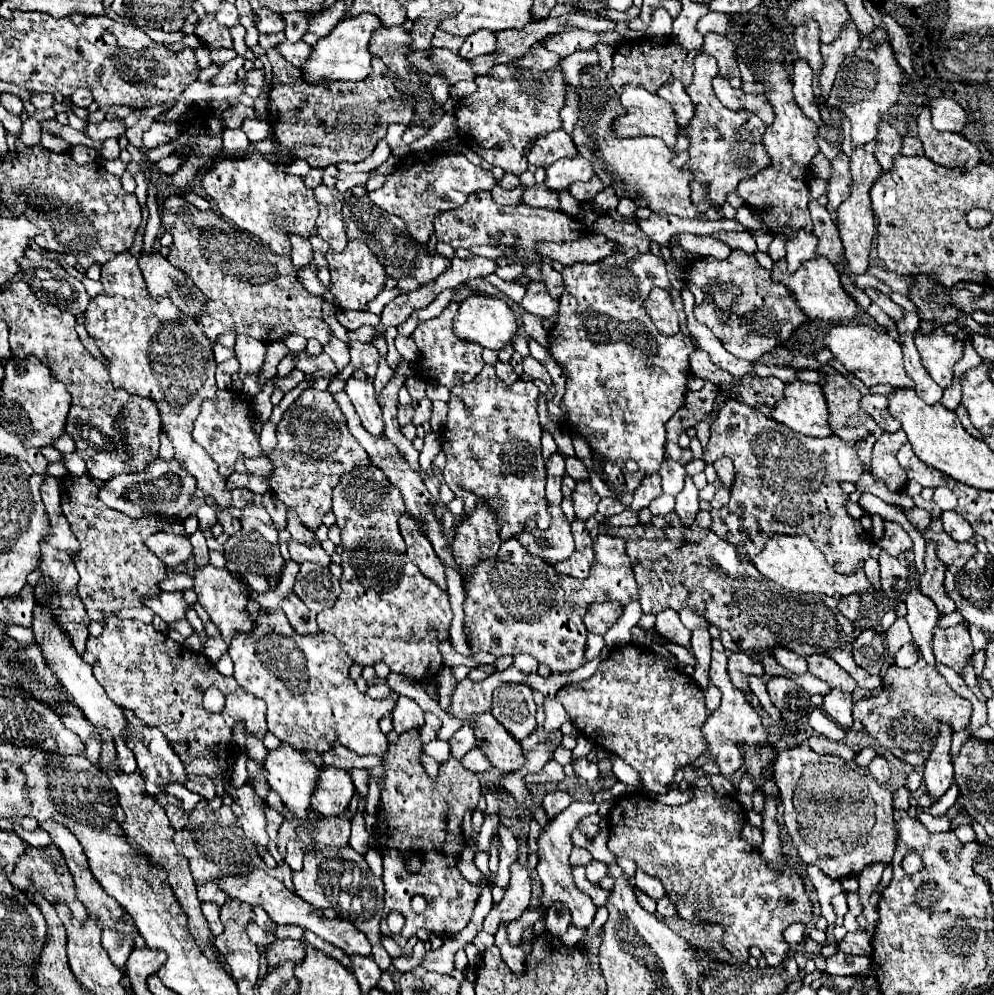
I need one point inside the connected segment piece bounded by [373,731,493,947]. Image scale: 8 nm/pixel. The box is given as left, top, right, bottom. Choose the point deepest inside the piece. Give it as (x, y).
(413, 808)

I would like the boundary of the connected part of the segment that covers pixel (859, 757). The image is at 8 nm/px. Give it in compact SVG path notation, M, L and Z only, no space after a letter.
M865 747L865 749L861 749L861 751L855 755L855 763L857 763L859 767L865 767L865 765L869 765L869 763L873 761L875 755L877 755L877 751L875 751L873 747Z

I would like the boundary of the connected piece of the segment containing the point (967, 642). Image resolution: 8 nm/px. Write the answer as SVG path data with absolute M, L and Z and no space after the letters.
M935 625L933 629L933 655L939 663L955 669L963 675L965 665L971 661L973 645L967 631L967 625L955 625L941 629Z

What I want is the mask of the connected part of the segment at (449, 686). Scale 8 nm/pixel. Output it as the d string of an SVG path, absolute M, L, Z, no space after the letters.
M443 667L437 675L437 691L439 691L439 707L443 707L443 711L447 713L447 701L451 701L451 693L455 691L455 677L451 667Z

